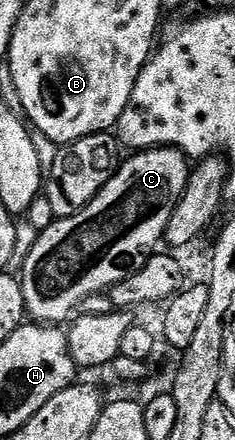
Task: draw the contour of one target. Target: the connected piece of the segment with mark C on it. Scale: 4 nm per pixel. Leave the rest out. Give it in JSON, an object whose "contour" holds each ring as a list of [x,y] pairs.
{"contour":[[[153,147],[150,151],[130,154],[84,209],[75,215],[57,217],[49,228],[40,232],[19,274],[28,318],[42,325],[64,324],[84,299],[108,292],[119,281],[131,277],[131,273],[143,269],[154,254],[153,246],[164,240],[167,221],[171,221],[171,213],[175,213],[187,189],[190,170],[190,160],[177,147]]]}

